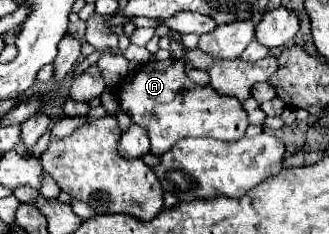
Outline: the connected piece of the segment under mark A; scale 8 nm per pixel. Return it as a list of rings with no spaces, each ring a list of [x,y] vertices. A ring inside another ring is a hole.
[[[182,60],[148,62],[140,66],[132,78],[116,86],[120,108],[130,114],[132,122],[148,132],[152,154],[162,156],[180,138],[208,136],[216,140],[240,140],[248,128],[248,116],[240,100],[218,94],[212,86],[198,86],[190,82]]]

